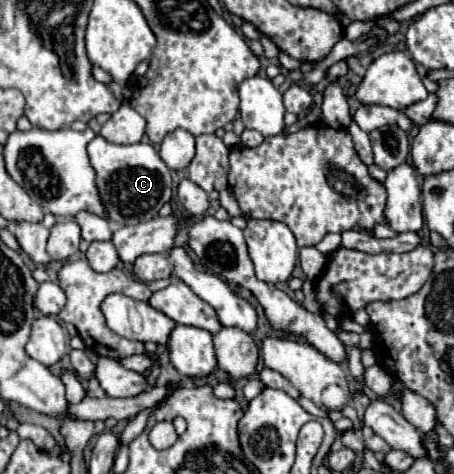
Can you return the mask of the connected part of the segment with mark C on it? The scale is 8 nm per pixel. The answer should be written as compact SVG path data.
M97 135L87 145L89 161L95 169L95 185L101 197L101 203L107 211L107 221L115 225L135 225L147 219L157 217L159 209L171 199L173 181L167 165L161 161L153 145L135 143L135 145L115 145Z

